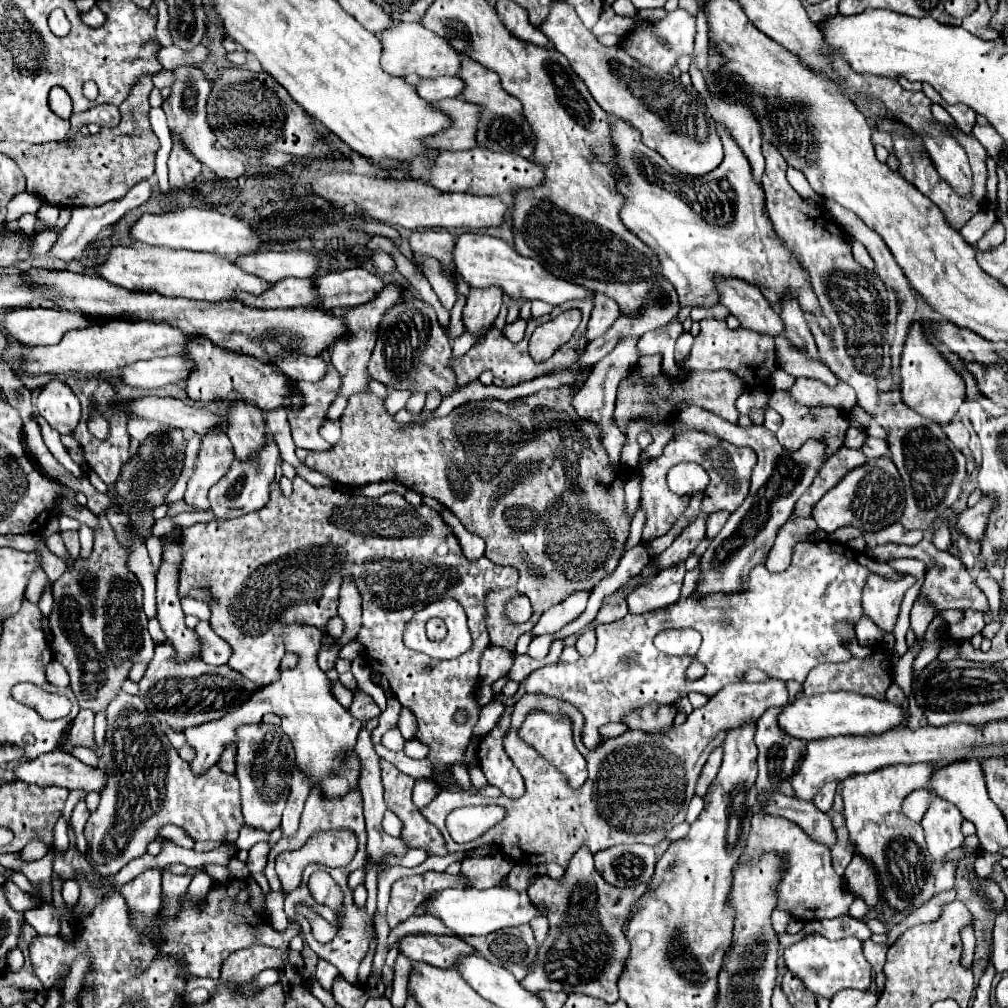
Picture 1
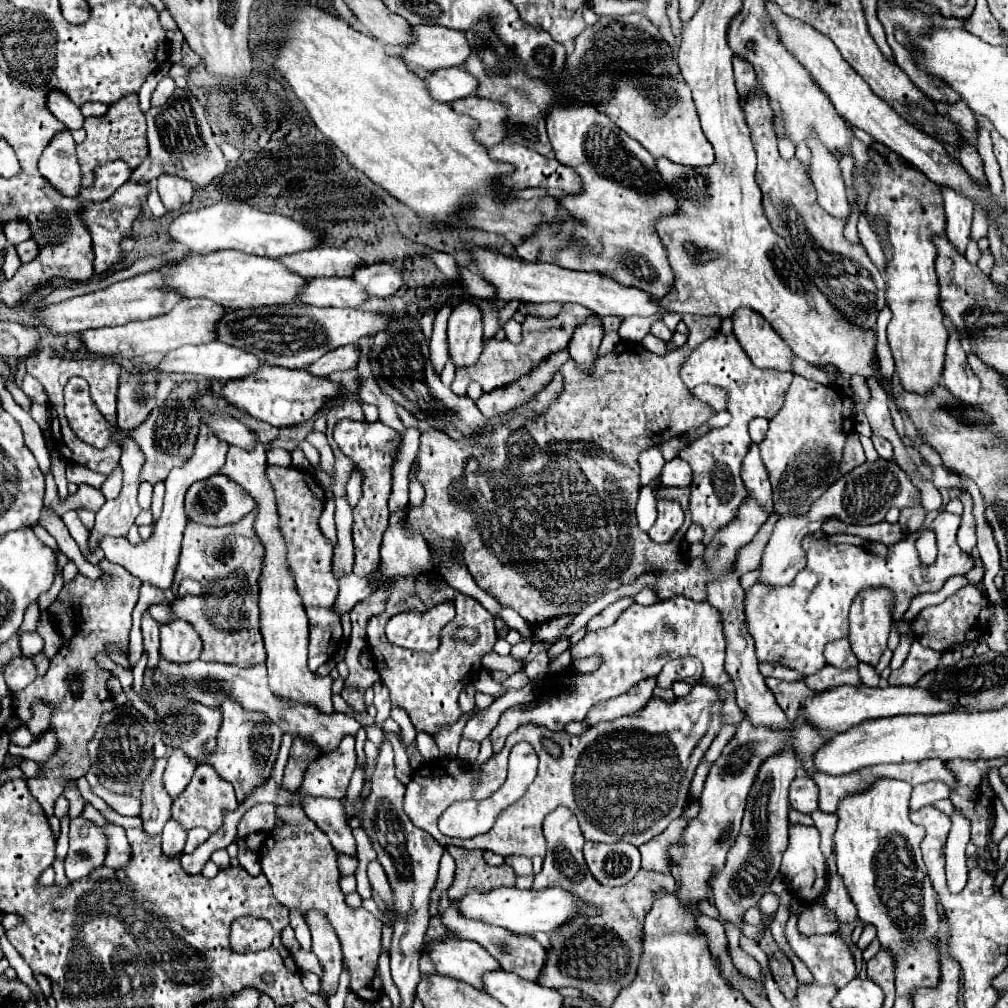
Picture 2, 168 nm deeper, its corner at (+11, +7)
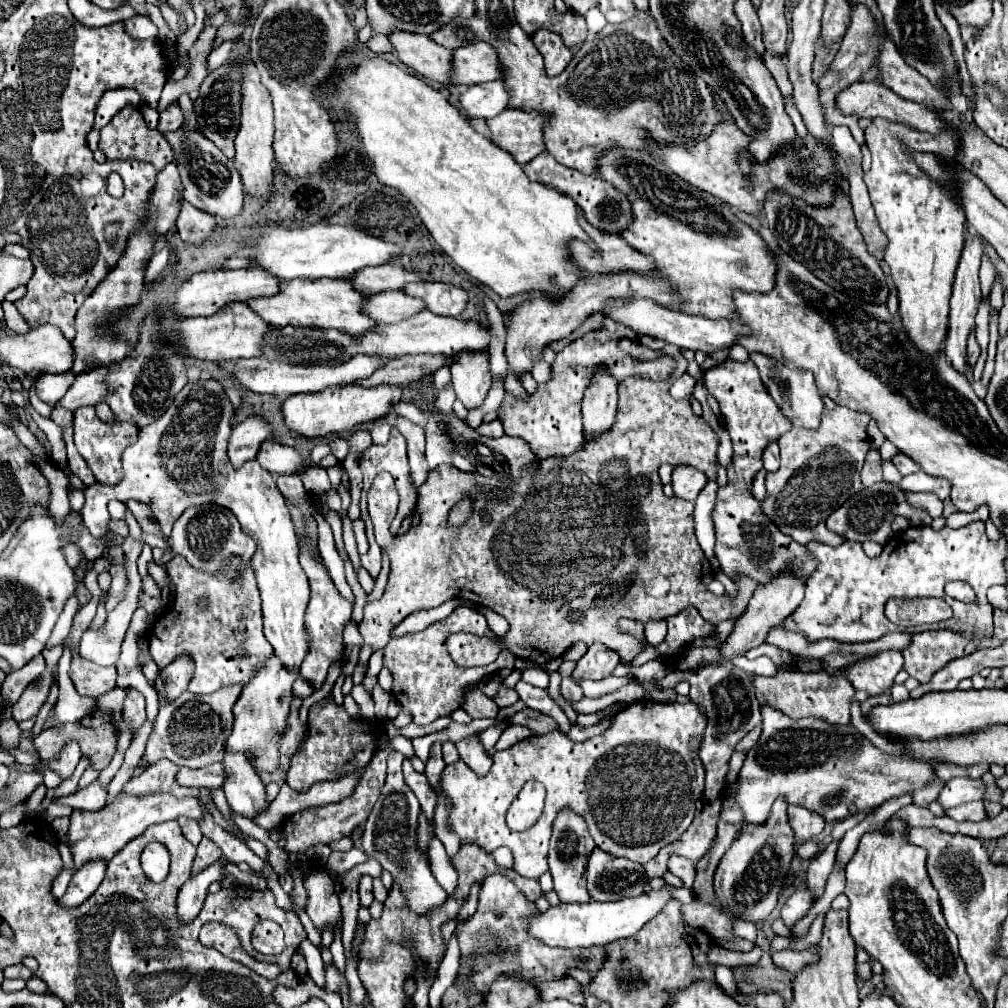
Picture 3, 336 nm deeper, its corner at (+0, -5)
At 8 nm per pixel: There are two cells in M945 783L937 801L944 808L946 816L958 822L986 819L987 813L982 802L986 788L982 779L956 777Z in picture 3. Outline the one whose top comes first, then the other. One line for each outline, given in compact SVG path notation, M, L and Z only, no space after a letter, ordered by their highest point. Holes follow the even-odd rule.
M956 777L945 782L937 801L944 809L955 808L961 804L982 801L986 794L986 788L982 779Z
M975 801L961 804L961 806L955 806L955 808L944 809L944 814L958 822L978 822L987 817L987 813L984 809L984 803L982 801Z

